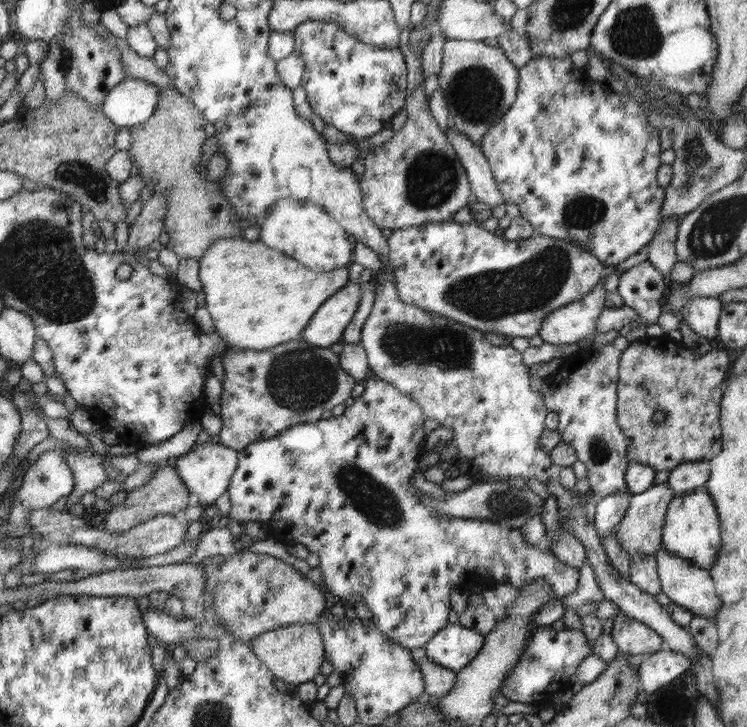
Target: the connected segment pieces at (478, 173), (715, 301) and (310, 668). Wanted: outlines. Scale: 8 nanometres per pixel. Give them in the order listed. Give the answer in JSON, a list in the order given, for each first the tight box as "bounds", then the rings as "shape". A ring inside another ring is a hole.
[{"bounds":[446,125,505,207],"shape":[[[453,125],[446,131],[449,141],[467,171],[468,180],[471,181],[471,191],[477,200],[492,207],[505,206],[492,167],[479,146],[475,146],[463,133],[457,132]]]},{"bounds":[682,297,723,341],"shape":[[[692,297],[682,306],[682,318],[692,330],[709,341],[717,336],[723,304],[718,297]]]},{"bounds":[250,624,324,685],"shape":[[[298,624],[281,627],[250,641],[255,655],[263,660],[276,677],[290,684],[300,685],[314,680],[324,662],[324,642],[316,624]]]}]

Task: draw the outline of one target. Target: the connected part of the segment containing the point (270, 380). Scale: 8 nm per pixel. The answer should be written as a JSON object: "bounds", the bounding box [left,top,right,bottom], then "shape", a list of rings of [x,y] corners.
{"bounds":[218,338,357,452],"shape":[[[303,338],[279,344],[278,347],[262,352],[232,348],[222,356],[221,362],[224,367],[224,376],[219,402],[220,417],[222,417],[221,428],[218,432],[219,442],[238,452],[263,438],[272,439],[296,424],[316,422],[322,410],[330,410],[352,398],[350,392],[357,384],[350,373],[344,372],[344,368],[338,366],[338,355],[328,348],[312,345]]]}

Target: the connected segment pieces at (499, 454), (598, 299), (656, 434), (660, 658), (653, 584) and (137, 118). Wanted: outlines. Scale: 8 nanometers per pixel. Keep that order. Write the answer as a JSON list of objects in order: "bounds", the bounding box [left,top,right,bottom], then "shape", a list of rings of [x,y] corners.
[{"bounds":[354,242,553,485],"shape":[[[356,242],[354,259],[356,263],[373,270],[373,274],[382,282],[382,285],[378,285],[373,308],[361,330],[360,343],[367,352],[370,375],[388,381],[406,396],[412,396],[412,400],[416,400],[416,404],[420,404],[424,410],[424,416],[454,432],[448,443],[456,446],[458,459],[465,460],[460,464],[460,474],[476,483],[507,482],[510,478],[536,478],[545,485],[552,482],[548,473],[553,464],[551,455],[540,447],[540,438],[546,430],[545,398],[540,391],[534,392],[530,388],[530,370],[528,365],[524,365],[523,352],[514,350],[511,344],[493,346],[480,329],[404,303],[394,283],[394,267],[386,258],[376,256],[363,242]]]},{"bounds":[539,277,607,344],"shape":[[[604,277],[584,298],[552,311],[539,331],[544,343],[576,344],[596,331],[600,312],[607,306]]]},{"bounds":[618,338,730,472],"shape":[[[668,338],[666,344],[634,341],[630,345],[620,356],[618,384],[618,423],[630,440],[627,450],[630,462],[644,464],[658,472],[671,471],[685,462],[714,459],[723,450],[720,416],[724,392],[722,384],[728,378],[724,370],[730,368],[728,354],[724,350],[715,349],[704,354],[694,354]]]},{"bounds":[639,647,692,694],"shape":[[[663,647],[642,658],[639,688],[643,694],[659,691],[665,684],[688,671],[692,662],[686,655]]]},{"bounds":[630,554,663,598],"shape":[[[637,554],[631,558],[630,583],[654,598],[663,593],[658,564],[655,562],[654,556]]]},{"bounds":[101,77,159,128],"shape":[[[126,77],[107,93],[101,112],[119,128],[131,128],[150,120],[159,103],[159,90],[148,81]]]}]

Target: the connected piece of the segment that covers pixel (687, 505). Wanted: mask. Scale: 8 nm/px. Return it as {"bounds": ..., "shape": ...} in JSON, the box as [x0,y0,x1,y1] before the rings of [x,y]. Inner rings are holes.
{"bounds":[661,487,722,571],"shape":[[[705,487],[692,492],[676,494],[668,503],[661,544],[675,556],[684,557],[706,571],[715,564],[722,547],[722,525],[712,496]]]}

